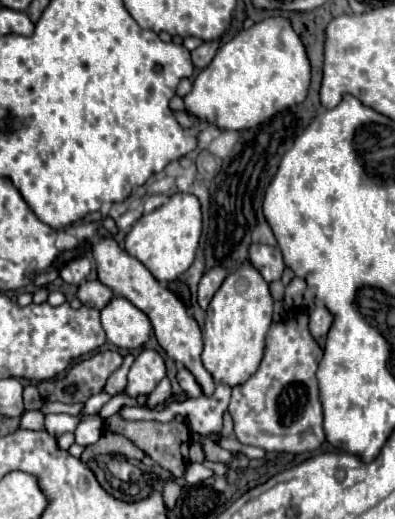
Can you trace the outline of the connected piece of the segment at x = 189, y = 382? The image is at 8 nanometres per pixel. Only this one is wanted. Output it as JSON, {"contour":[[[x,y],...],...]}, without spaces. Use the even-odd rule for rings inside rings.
{"contour":[[[178,370],[178,384],[180,384],[180,388],[182,388],[190,398],[200,398],[200,396],[204,396],[200,384],[196,382],[196,378],[194,378],[188,370]]]}

